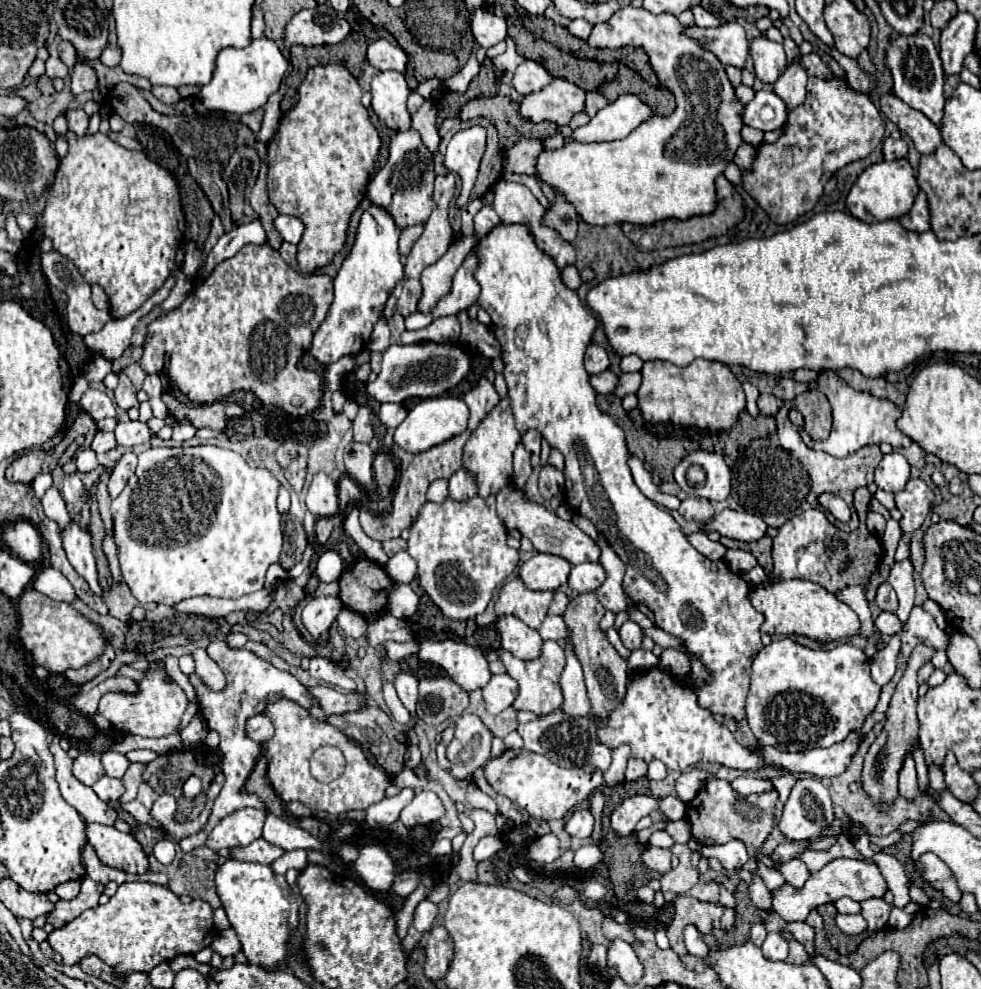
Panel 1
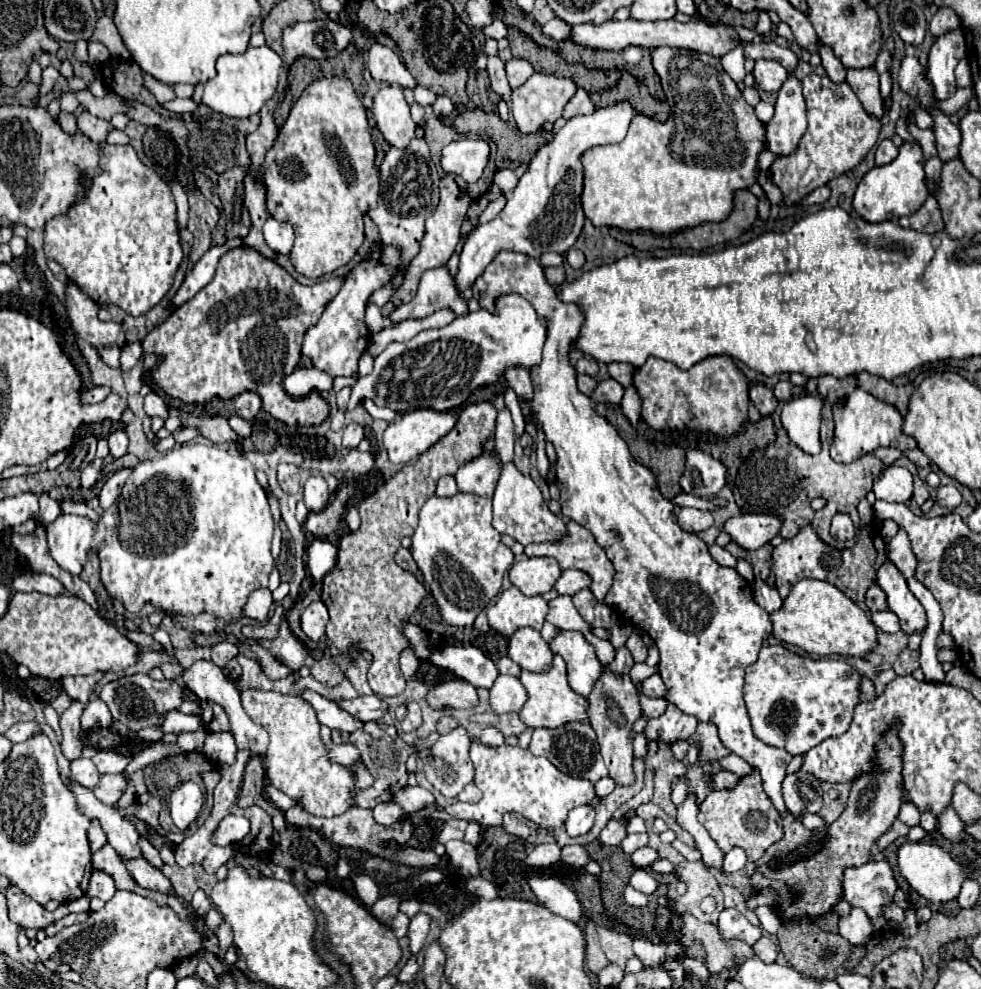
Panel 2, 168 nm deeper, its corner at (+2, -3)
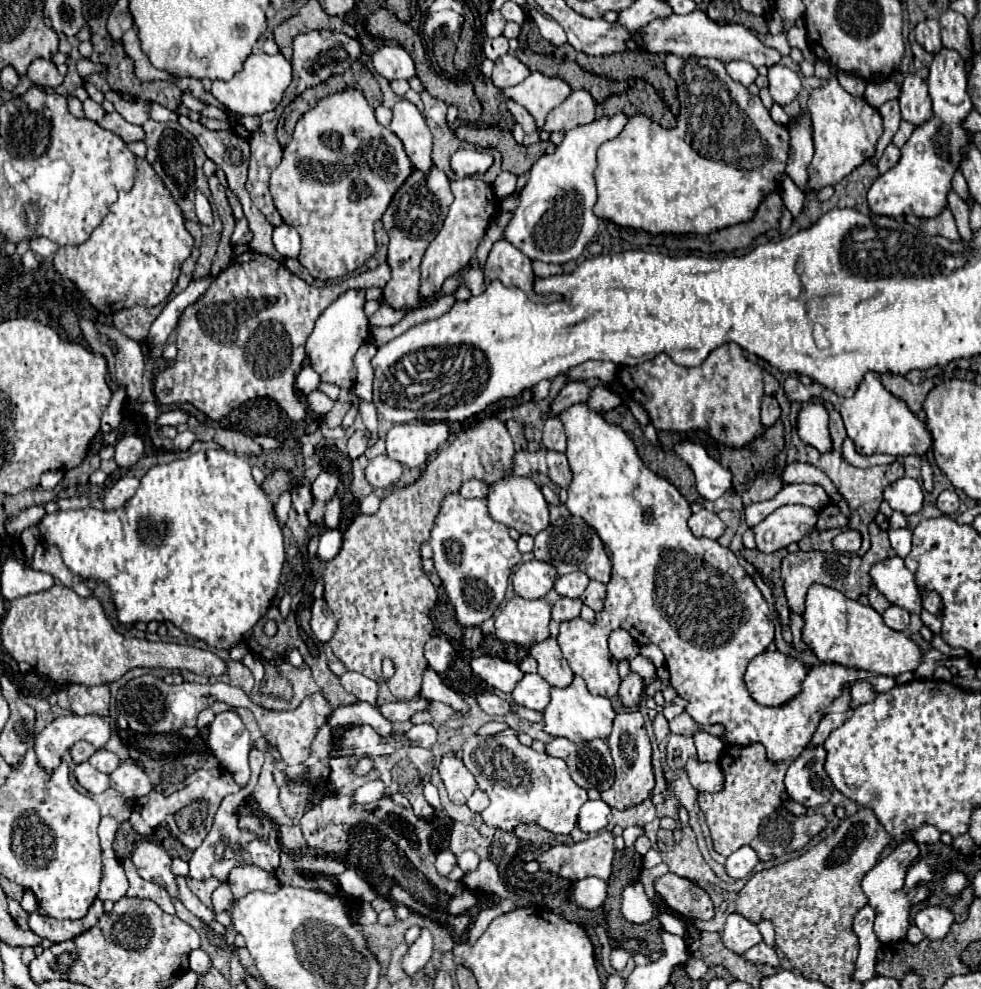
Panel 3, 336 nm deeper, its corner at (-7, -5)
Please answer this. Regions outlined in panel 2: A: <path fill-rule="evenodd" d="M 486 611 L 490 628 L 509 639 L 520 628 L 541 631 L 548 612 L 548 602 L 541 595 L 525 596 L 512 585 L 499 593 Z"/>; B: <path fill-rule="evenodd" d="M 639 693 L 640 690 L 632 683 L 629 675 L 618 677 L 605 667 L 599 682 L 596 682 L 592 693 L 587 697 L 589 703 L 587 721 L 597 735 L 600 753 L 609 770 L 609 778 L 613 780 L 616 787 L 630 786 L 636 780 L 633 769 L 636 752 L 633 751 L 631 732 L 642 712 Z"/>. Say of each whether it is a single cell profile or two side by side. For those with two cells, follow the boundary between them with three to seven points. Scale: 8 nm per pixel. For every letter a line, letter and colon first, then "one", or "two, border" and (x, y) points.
A: one
B: one

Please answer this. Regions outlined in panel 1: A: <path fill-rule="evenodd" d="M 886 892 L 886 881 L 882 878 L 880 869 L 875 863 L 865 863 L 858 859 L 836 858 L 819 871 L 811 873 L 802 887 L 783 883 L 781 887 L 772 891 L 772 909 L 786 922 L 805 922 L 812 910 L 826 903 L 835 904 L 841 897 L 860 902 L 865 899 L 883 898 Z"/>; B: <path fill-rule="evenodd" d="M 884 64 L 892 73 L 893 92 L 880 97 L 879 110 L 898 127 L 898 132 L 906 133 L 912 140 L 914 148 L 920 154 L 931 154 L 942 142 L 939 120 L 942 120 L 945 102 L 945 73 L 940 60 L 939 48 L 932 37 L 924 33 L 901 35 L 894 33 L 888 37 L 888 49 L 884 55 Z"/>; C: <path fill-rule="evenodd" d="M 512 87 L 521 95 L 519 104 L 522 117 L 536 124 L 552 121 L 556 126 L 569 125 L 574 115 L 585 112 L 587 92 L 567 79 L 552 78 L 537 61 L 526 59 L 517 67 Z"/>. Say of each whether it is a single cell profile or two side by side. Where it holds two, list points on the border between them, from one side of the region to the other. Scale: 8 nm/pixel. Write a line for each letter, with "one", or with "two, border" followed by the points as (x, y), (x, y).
A: one
B: two, border (892, 93), (914, 109), (919, 110), (938, 126)
C: two, border (553, 78), (548, 85), (540, 90), (521, 97)

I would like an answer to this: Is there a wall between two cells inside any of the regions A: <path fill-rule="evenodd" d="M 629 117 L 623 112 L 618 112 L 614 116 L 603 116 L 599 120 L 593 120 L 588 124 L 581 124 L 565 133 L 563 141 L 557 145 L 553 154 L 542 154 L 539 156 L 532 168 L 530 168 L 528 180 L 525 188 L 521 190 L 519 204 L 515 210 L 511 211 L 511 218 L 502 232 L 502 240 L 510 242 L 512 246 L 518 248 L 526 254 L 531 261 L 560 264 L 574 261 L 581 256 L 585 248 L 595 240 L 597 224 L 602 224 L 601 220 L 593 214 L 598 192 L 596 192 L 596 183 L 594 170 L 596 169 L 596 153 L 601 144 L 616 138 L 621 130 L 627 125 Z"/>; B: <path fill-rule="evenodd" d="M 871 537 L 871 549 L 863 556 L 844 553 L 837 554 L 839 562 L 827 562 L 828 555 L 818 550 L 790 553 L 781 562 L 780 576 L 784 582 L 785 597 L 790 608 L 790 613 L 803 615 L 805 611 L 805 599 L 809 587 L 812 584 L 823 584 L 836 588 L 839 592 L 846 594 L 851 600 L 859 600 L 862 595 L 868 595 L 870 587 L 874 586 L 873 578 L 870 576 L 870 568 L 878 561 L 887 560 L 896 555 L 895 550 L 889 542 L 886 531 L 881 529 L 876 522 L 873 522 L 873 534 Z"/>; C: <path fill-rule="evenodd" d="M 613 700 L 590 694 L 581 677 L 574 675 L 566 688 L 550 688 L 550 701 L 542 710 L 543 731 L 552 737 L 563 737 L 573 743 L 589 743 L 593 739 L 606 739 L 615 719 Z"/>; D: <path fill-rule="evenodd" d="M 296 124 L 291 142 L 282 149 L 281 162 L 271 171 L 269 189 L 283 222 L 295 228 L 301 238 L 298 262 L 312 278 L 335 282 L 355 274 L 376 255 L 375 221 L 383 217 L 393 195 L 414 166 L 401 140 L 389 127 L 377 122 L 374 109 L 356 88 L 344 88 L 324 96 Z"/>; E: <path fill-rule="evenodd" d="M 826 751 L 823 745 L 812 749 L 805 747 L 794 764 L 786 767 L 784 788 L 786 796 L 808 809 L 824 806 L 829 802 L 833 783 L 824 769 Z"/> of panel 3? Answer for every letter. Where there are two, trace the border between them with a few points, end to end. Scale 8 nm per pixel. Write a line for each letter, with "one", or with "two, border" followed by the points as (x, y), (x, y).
A: one
B: one
C: one
D: one
E: one

